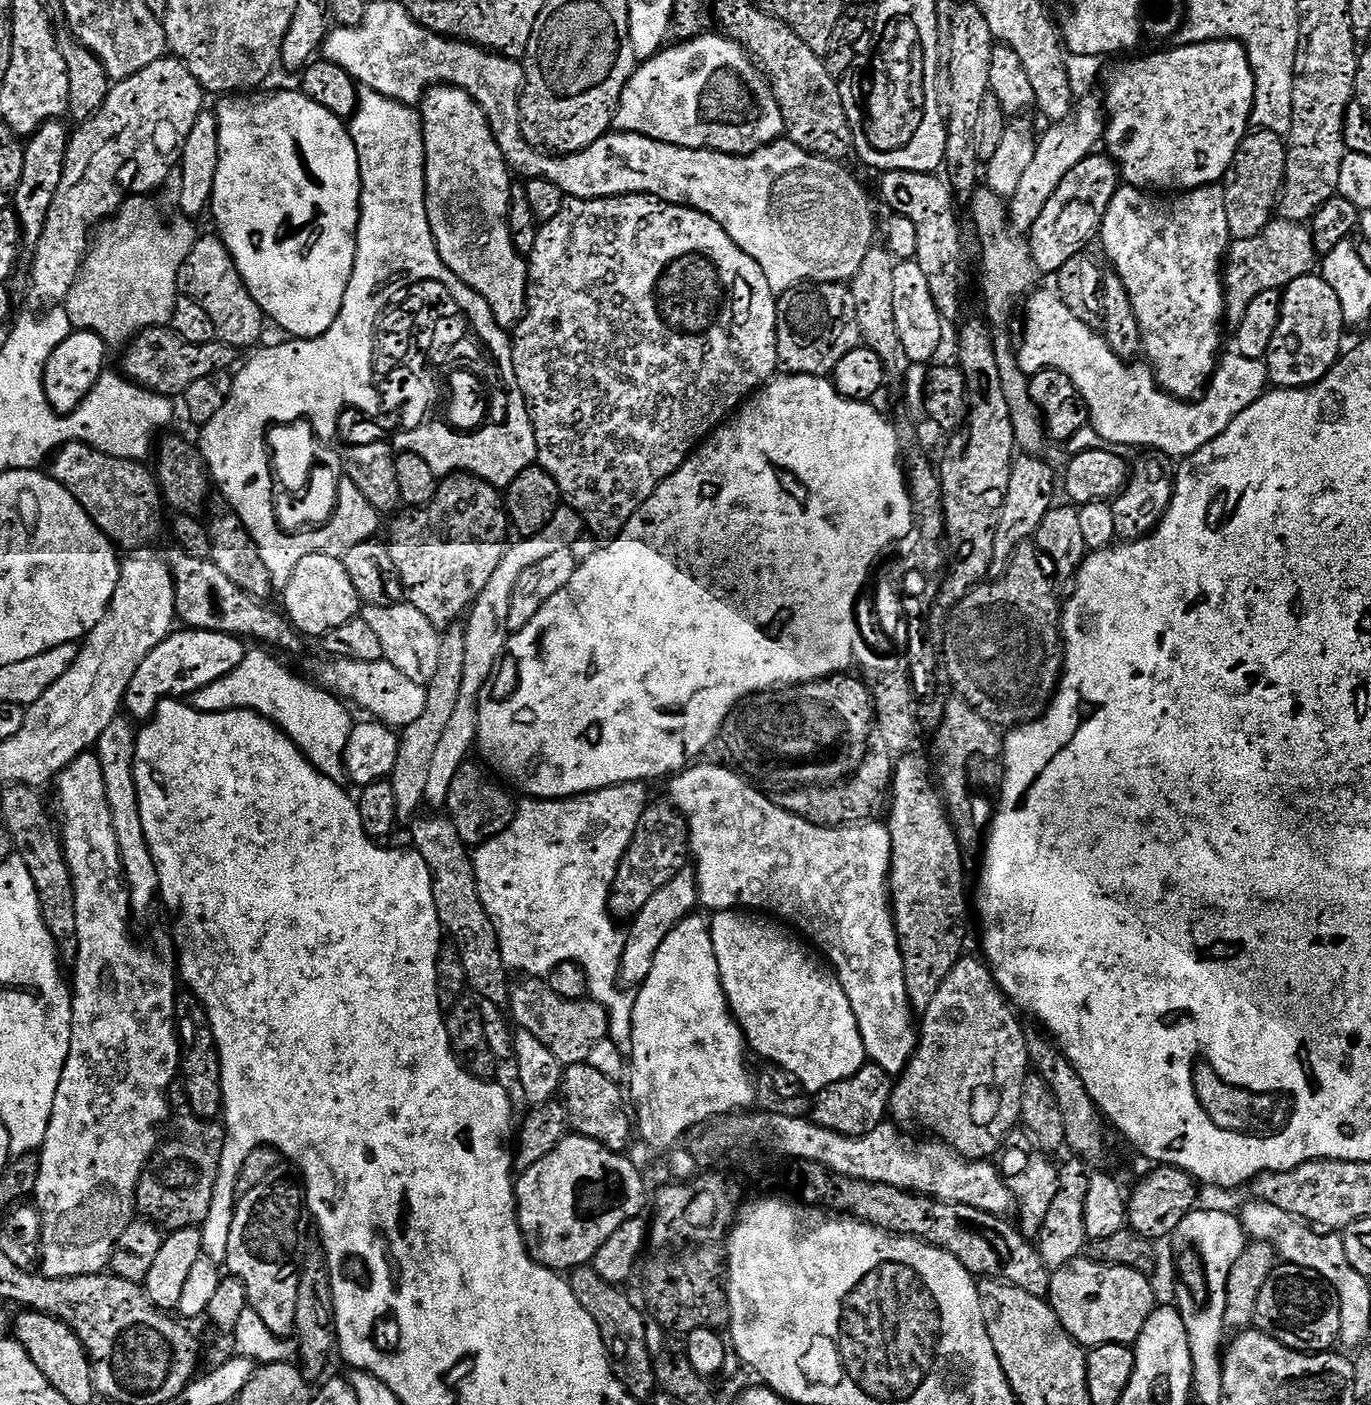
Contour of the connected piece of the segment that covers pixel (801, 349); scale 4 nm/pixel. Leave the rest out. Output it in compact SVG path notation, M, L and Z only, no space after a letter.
M844 282L834 284L813 283L795 293L788 304L788 313L782 316L782 327L778 332L780 364L783 371L797 376L820 376L831 373L842 355L836 349L844 340L848 327L857 323L856 300L849 285Z

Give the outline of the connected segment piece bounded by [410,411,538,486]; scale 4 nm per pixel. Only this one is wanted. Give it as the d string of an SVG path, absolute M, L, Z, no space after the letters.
M531 411L522 414L522 418L512 418L512 428L504 428L504 430L496 428L496 430L488 430L488 432L482 432L472 438L448 436L450 432L444 432L444 428L422 428L426 424L428 422L416 422L416 426L410 434L410 442L424 442L420 457L433 465L445 464L446 467L452 468L448 470L475 474L480 479L487 480L489 484L507 486L521 472L537 463L538 435Z

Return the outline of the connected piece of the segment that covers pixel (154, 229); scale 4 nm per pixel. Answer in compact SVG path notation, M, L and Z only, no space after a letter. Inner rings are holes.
M135 197L129 199L123 209L118 215L115 215L112 219L109 219L105 225L101 227L102 238L89 249L87 256L85 257L81 270L74 286L69 291L67 297L64 299L64 306L66 306L66 314L72 324L71 327L81 331L99 332L104 335L105 341L112 344L112 342L120 341L124 336L131 337L137 332L144 331L146 328L152 327L165 327L170 324L170 320L174 316L176 306L178 304L178 284L180 282L180 272L184 266L189 263L195 250L198 246L198 233L196 234L195 226L190 222L189 218L176 214L164 219L163 214L152 204L146 203L143 197Z

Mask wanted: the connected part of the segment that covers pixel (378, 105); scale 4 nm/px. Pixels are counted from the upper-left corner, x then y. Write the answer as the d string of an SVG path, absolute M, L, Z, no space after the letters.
M379 94L371 98L350 120L352 141L356 143L360 160L384 160L388 156L388 160L408 160L408 168L426 168L424 129L417 109Z

